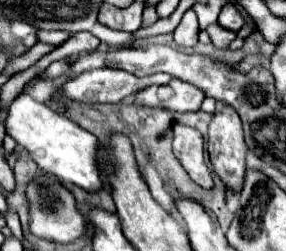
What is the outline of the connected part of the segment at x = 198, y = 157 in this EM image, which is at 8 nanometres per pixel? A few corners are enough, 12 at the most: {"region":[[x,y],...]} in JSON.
{"region":[[174,124],[174,154],[196,184],[214,188],[198,130]]}

